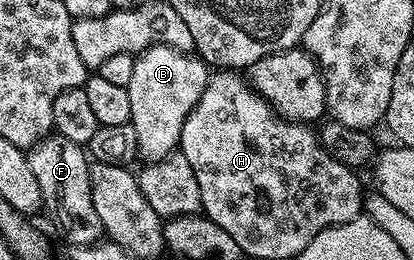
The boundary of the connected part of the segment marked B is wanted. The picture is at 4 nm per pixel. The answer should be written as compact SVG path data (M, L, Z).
M148 46L142 54L135 57L135 73L131 75L131 84L128 86L131 96L131 116L129 121L135 128L135 140L137 141L137 153L146 163L158 162L168 154L178 149L183 124L195 108L199 96L207 88L211 77L210 67L196 53L176 50L173 46Z

